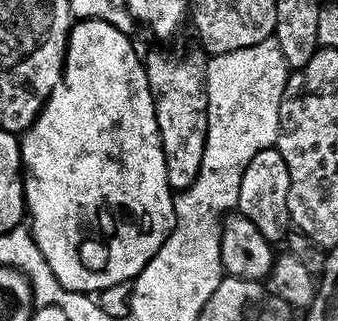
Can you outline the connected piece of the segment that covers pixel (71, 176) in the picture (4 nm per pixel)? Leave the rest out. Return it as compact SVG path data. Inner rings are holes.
M78 21L71 28L66 42L66 65L62 69L62 81L47 101L38 120L26 130L21 138L22 163L24 166L24 184L26 186L26 207L28 225L34 235L34 242L40 247L52 275L70 293L97 295L108 287L130 285L137 281L140 274L152 263L172 229L172 210L175 198L166 175L166 160L162 150L160 131L156 123L154 96L150 93L150 84L146 78L146 67L143 58L138 58L131 38L120 32L107 21Z

